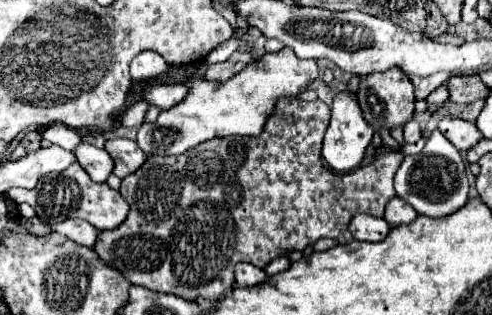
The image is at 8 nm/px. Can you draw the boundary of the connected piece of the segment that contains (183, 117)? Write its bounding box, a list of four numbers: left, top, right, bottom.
[138,49,316,157]

